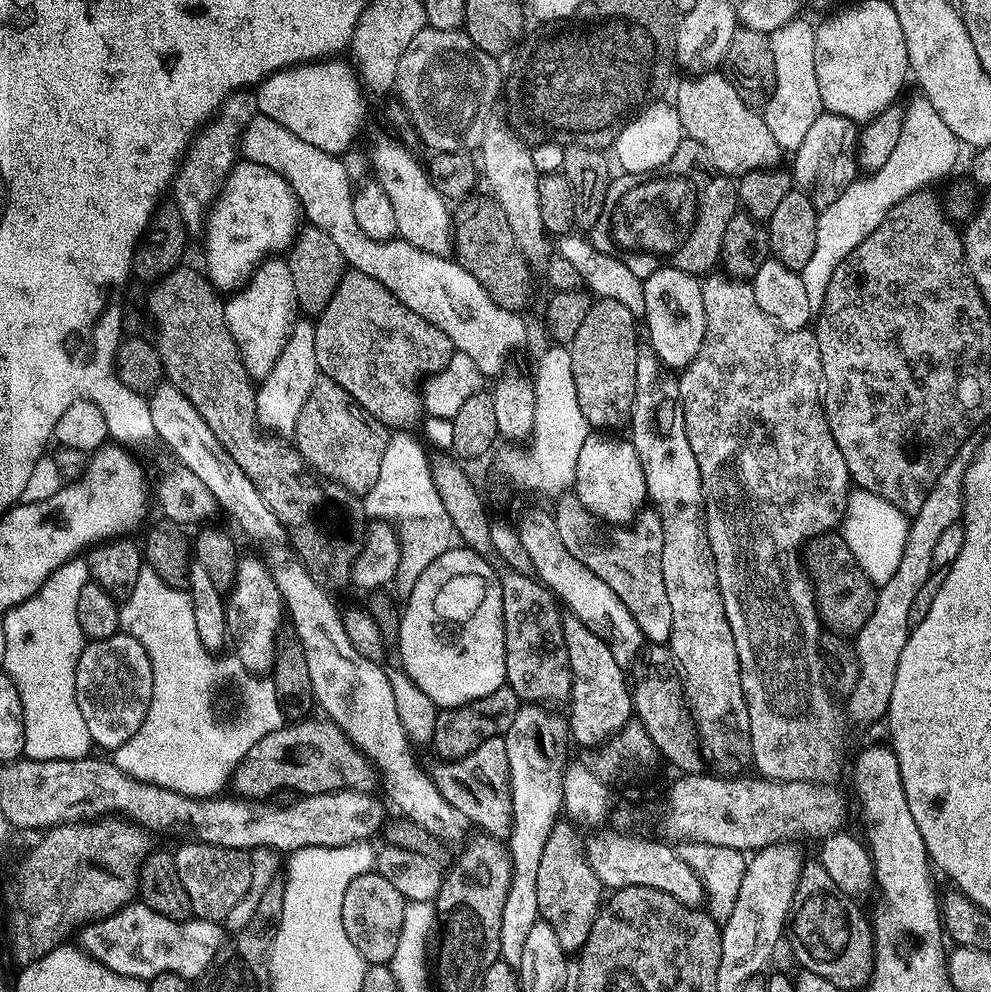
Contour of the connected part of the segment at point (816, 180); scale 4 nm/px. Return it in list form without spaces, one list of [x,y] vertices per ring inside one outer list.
[[[822,112],[802,138],[802,145],[793,153],[793,181],[799,191],[806,193],[819,212],[836,202],[842,191],[849,188],[858,176],[856,163],[857,125],[840,115]]]

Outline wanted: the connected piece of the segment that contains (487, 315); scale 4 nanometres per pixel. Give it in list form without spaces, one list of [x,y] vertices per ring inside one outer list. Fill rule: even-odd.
[[[257,114],[254,118],[250,118],[244,130],[242,156],[244,160],[274,170],[277,175],[287,181],[296,195],[296,200],[300,203],[303,219],[311,227],[322,230],[330,234],[330,238],[334,238],[338,250],[342,250],[345,265],[351,271],[370,274],[370,278],[382,282],[382,286],[386,286],[386,290],[390,290],[390,294],[394,294],[398,302],[414,310],[414,314],[426,318],[426,322],[438,326],[438,330],[442,330],[442,334],[450,338],[455,351],[470,354],[470,358],[474,358],[478,370],[482,370],[485,378],[496,378],[504,372],[506,368],[504,362],[508,358],[508,352],[524,340],[524,324],[519,320],[521,317],[517,313],[498,306],[498,302],[494,302],[494,298],[490,298],[490,294],[486,294],[486,290],[478,286],[478,278],[474,278],[474,274],[470,274],[461,264],[456,263],[455,259],[448,256],[435,256],[399,238],[380,241],[366,238],[366,234],[362,234],[362,226],[358,226],[354,218],[352,205],[354,188],[352,192],[352,180],[348,177],[348,168],[340,161],[343,159],[339,155],[326,150],[318,150],[310,146],[310,142],[302,142],[298,134],[290,134],[290,130],[274,122],[274,118]]]

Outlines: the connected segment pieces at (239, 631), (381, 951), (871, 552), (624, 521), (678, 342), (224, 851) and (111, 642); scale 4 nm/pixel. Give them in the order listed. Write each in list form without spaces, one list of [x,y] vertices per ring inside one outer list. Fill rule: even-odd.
[[[245,555],[236,570],[236,582],[226,596],[228,609],[228,635],[235,655],[254,674],[271,673],[276,653],[276,635],[280,632],[286,611],[283,598],[275,584],[273,569],[262,561]]]
[[[378,871],[358,874],[350,886],[346,886],[346,894],[341,896],[342,926],[346,930],[346,938],[354,942],[358,954],[364,959],[365,965],[391,965],[394,950],[398,950],[398,938],[402,934],[404,921],[404,895]]]
[[[852,490],[848,494],[848,505],[844,507],[842,535],[854,554],[856,564],[879,586],[890,582],[898,562],[902,559],[902,546],[906,546],[909,517],[898,506],[874,492]]]
[[[589,433],[578,454],[572,490],[579,501],[600,520],[607,524],[626,526],[635,521],[645,505],[645,472],[638,452],[629,439],[616,440],[608,436],[611,435]]]
[[[661,266],[644,279],[644,293],[646,310],[642,318],[644,322],[648,322],[647,343],[665,368],[684,369],[698,354],[706,330],[700,280],[693,273]]]
[[[184,844],[175,849],[178,866],[178,878],[182,878],[182,887],[190,898],[193,917],[202,920],[223,922],[234,910],[237,902],[242,902],[242,894],[250,890],[251,855],[242,848],[223,848],[217,844]]]
[[[117,634],[85,643],[76,667],[76,697],[86,730],[97,747],[121,748],[136,733],[148,713],[153,682],[150,658],[138,638]]]

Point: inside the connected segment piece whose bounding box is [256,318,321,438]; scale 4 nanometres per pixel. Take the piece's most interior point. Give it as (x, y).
(279, 398)

